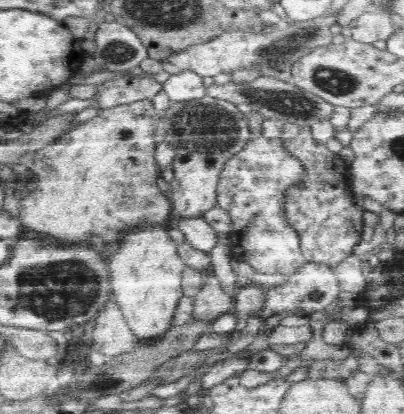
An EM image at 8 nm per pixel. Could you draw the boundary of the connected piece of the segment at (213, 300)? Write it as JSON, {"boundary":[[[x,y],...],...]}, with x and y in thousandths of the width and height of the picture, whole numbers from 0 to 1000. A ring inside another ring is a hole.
{"boundary":[[[517,657],[480,725],[478,775],[530,778],[552,758],[582,744],[579,717],[564,713],[545,688],[540,671]]]}

